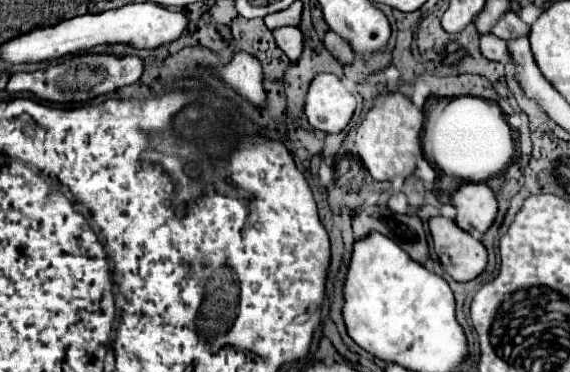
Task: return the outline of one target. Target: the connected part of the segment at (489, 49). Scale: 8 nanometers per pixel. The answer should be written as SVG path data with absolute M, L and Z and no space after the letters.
M485 34L481 36L481 52L485 58L489 60L497 60L497 62L503 62L503 60L509 60L511 56L507 54L507 42L493 36L493 34Z

